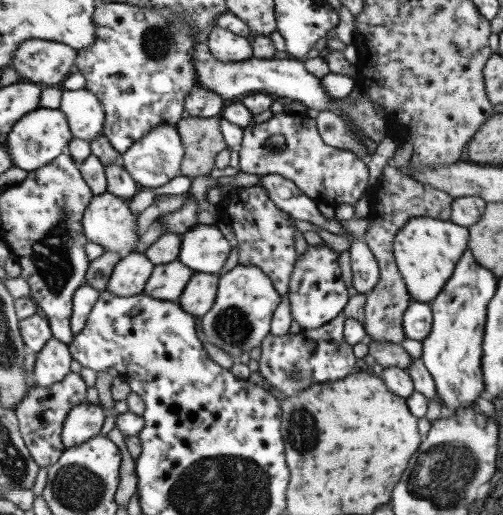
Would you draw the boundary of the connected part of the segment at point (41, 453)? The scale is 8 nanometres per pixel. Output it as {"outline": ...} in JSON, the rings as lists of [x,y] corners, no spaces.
{"outline":[[[71,372],[64,380],[50,386],[34,383],[18,405],[16,412],[20,421],[20,430],[32,453],[32,459],[40,466],[47,468],[55,465],[66,450],[63,441],[63,430],[69,412],[87,399],[87,383],[79,373]]]}

